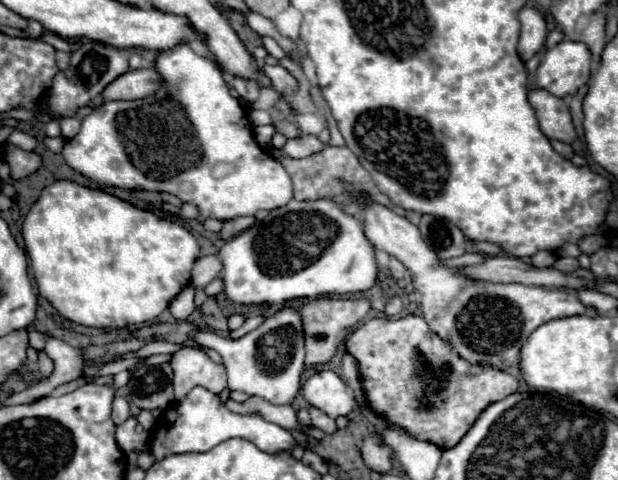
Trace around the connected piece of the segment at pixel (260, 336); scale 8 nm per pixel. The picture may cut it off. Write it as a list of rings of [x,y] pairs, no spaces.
[[[291,307],[279,309],[275,315],[267,317],[263,325],[259,325],[255,331],[235,341],[223,339],[217,333],[209,333],[209,331],[193,333],[193,337],[197,345],[211,347],[223,357],[223,365],[229,377],[227,387],[231,391],[257,395],[275,405],[285,405],[295,399],[301,385],[299,375],[303,371],[303,357],[305,357],[305,341],[303,341],[305,333],[303,333],[303,321],[297,309],[291,309]]]

